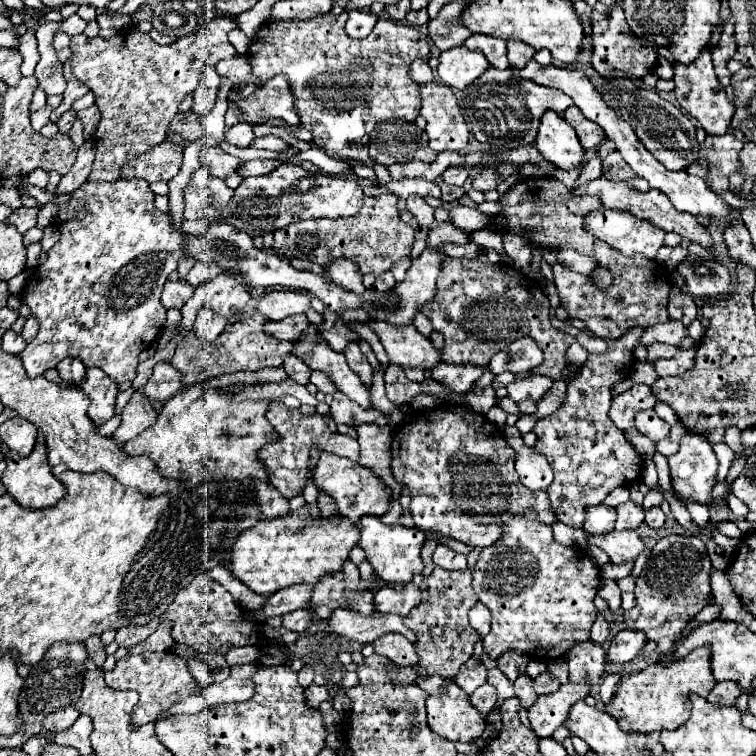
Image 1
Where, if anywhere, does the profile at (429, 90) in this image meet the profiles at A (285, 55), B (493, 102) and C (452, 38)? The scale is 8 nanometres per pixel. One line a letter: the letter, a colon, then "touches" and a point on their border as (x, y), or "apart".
A: touches (420, 100)
B: touches (462, 113)
C: apart

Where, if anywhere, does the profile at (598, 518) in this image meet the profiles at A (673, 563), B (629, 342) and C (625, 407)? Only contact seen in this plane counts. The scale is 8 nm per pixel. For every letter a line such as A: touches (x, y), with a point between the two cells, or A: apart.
A: apart
B: touches (585, 509)
C: apart

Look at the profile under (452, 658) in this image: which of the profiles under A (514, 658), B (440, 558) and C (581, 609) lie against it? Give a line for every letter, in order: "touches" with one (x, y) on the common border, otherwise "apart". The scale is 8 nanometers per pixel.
A: apart
B: touches (451, 569)
C: touches (472, 586)

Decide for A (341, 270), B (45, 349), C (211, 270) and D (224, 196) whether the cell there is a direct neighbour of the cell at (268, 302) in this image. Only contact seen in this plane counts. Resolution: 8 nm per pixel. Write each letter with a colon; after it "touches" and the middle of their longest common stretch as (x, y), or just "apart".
A: apart
B: touches (289, 288)
C: apart
D: apart

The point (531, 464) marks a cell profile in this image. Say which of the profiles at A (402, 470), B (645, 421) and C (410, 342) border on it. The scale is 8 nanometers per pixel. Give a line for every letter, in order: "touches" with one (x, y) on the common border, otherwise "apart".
A: touches (514, 464)
B: apart
C: apart

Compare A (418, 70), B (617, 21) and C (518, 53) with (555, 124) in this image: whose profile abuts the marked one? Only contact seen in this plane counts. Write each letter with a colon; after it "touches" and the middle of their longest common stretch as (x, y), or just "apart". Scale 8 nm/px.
A: apart
B: apart
C: apart

